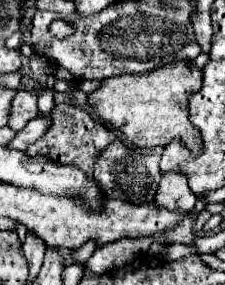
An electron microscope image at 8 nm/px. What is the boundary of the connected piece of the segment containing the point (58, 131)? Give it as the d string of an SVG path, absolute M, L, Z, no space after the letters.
M58 103L52 109L50 129L46 131L46 135L40 141L32 143L26 153L28 155L46 155L46 157L50 157L58 163L64 163L64 165L76 165L76 167L84 169L88 173L88 177L92 177L96 157L114 139L116 139L116 135L110 129L106 129L102 123L96 123L86 109L80 109L80 107L74 107L68 103Z

